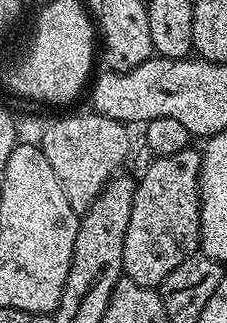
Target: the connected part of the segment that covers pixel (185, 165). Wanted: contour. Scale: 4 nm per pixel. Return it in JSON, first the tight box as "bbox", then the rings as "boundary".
{"bbox":[122,146,200,289],"boundary":[[[189,146],[178,150],[178,154],[166,154],[165,156],[155,157],[152,165],[145,170],[136,180],[136,193],[134,194],[134,206],[130,206],[130,226],[126,226],[126,242],[122,246],[122,266],[124,276],[127,279],[138,282],[138,286],[159,289],[161,282],[178,266],[185,258],[193,255],[200,246],[200,152],[195,147]]]}

